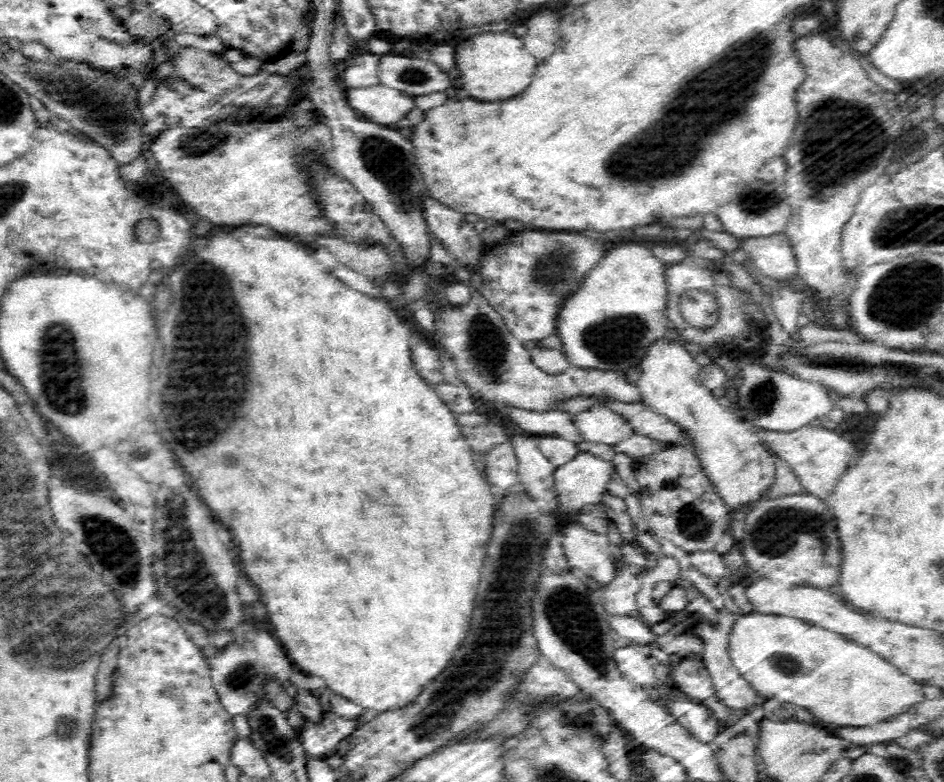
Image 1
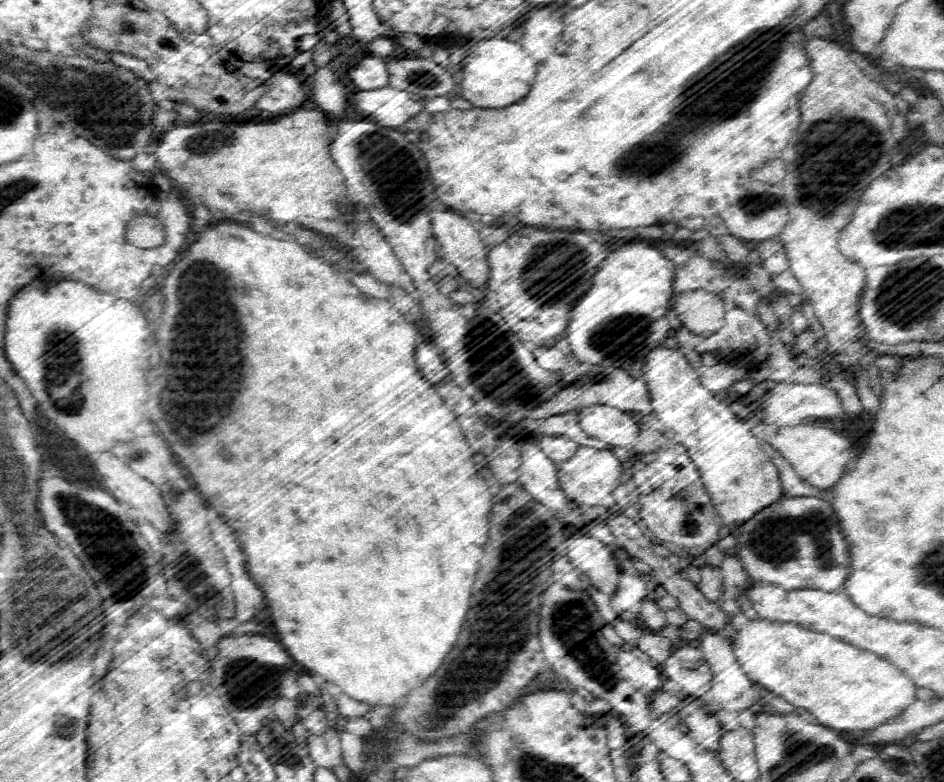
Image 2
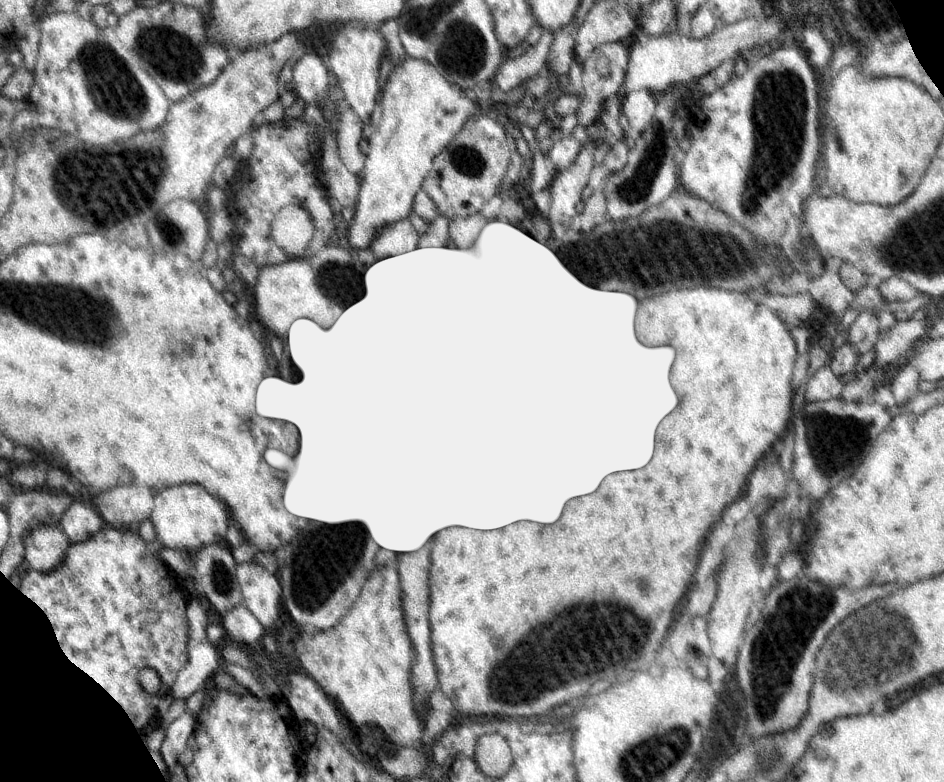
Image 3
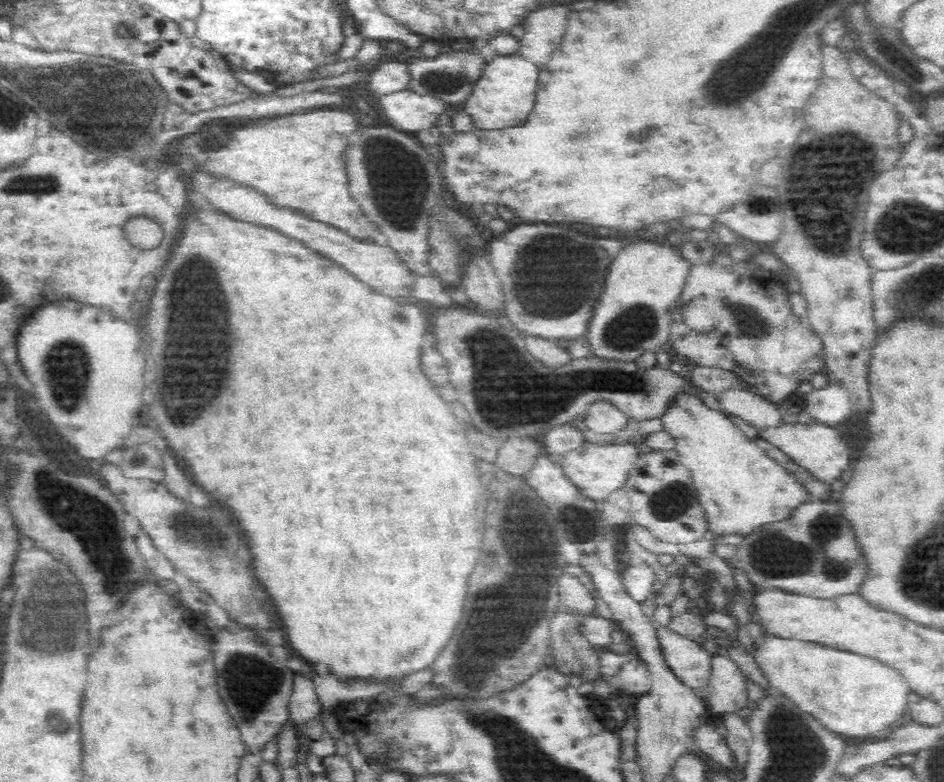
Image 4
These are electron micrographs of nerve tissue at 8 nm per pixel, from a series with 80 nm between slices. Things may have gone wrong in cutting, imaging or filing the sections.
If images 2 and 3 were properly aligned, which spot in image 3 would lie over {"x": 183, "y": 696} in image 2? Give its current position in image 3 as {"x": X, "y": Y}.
{"x": 879, "y": 494}

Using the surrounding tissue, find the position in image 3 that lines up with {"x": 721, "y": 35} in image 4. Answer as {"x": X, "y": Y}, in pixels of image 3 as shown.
{"x": 40, "y": 347}

